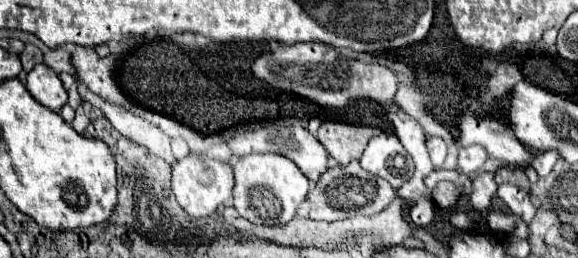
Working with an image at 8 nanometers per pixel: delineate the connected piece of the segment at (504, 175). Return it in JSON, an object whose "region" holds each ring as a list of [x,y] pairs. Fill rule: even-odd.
{"region":[[[498,168],[496,178],[498,178],[498,180],[496,180],[498,184],[502,184],[502,182],[510,182],[510,184],[514,184],[514,186],[522,188],[524,192],[532,194],[532,188],[530,188],[528,178],[526,178],[526,174],[524,174],[524,170],[522,170],[522,168],[516,168],[516,170],[504,170],[504,168]]]}

